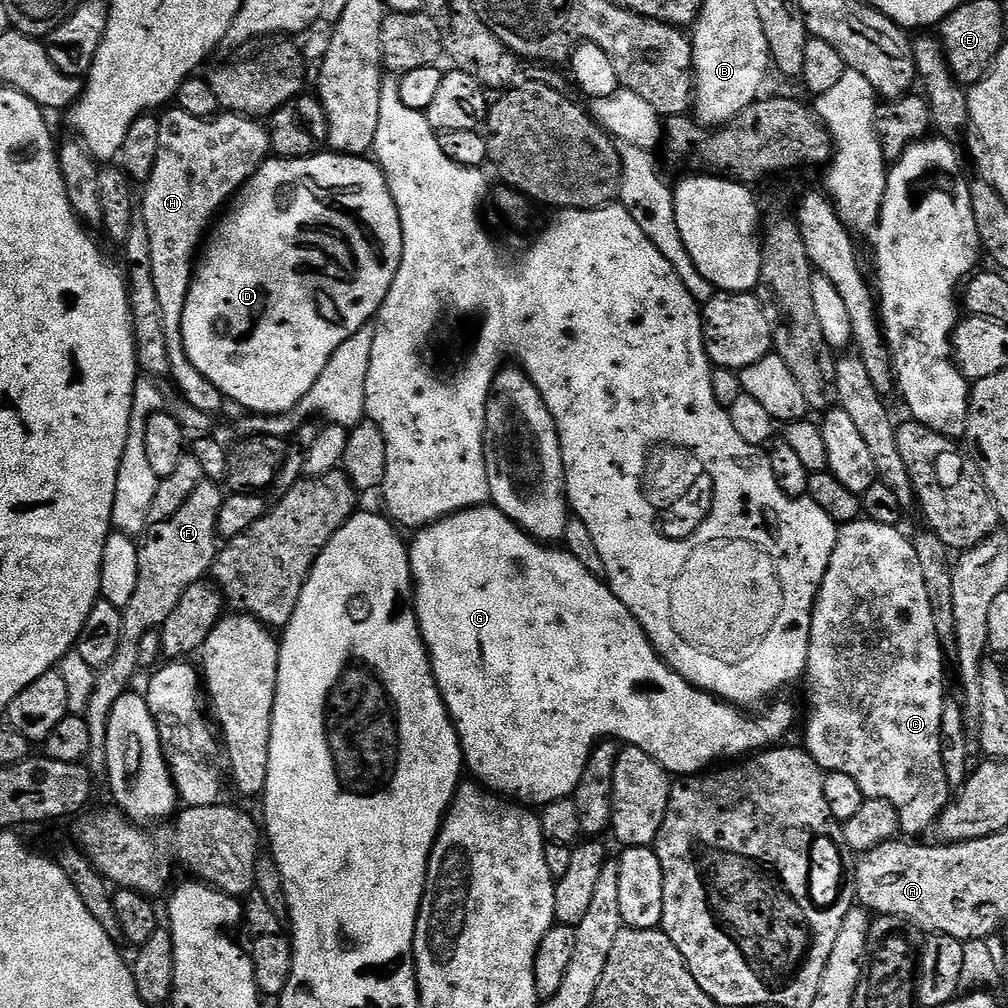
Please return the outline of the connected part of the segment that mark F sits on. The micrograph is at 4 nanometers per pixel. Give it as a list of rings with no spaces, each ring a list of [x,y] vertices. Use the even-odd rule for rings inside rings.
[[[190,454],[181,458],[174,474],[160,480],[154,502],[150,506],[148,525],[138,540],[138,584],[129,604],[122,609],[124,629],[122,638],[118,638],[118,654],[114,654],[112,661],[95,673],[96,681],[92,684],[88,705],[82,709],[84,721],[90,726],[92,747],[88,751],[86,764],[93,773],[105,771],[104,747],[110,710],[114,710],[114,702],[118,702],[118,698],[122,698],[131,689],[128,687],[138,673],[138,642],[142,642],[142,634],[163,626],[166,618],[170,618],[174,606],[178,606],[178,598],[182,598],[182,594],[186,594],[192,584],[205,579],[216,560],[216,522],[225,497],[220,487],[217,481],[206,478],[202,466]]]

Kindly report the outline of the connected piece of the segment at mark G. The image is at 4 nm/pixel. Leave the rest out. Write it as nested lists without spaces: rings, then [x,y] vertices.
[[[491,503],[480,504],[477,508],[464,508],[440,520],[419,529],[410,540],[408,557],[412,567],[414,585],[414,603],[416,617],[420,623],[420,633],[424,644],[428,647],[428,657],[432,663],[432,673],[438,682],[438,690],[444,699],[452,725],[460,739],[460,753],[464,756],[467,771],[472,771],[477,781],[485,788],[525,806],[543,806],[555,800],[566,800],[571,797],[578,786],[578,778],[582,778],[582,770],[586,770],[586,762],[592,753],[592,747],[605,738],[615,738],[625,745],[641,748],[663,766],[664,771],[673,777],[694,776],[705,771],[717,762],[728,762],[733,758],[744,758],[763,749],[773,747],[792,728],[796,720],[796,712],[788,704],[769,703],[764,716],[747,716],[747,711],[727,700],[717,698],[711,692],[695,688],[686,678],[682,678],[656,652],[656,647],[642,630],[642,626],[622,606],[622,602],[609,590],[601,577],[595,576],[574,554],[563,547],[549,546],[526,535],[513,520],[506,518],[502,510]]]

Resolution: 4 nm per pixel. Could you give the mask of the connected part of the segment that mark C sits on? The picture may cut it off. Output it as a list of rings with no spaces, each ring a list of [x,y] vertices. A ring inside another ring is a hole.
[[[867,518],[851,520],[849,524],[843,525],[836,533],[836,545],[834,546],[834,554],[830,554],[830,566],[826,566],[826,574],[822,578],[822,586],[816,595],[816,605],[812,611],[812,621],[810,622],[810,642],[808,643],[808,670],[806,673],[806,681],[808,680],[808,729],[804,732],[803,743],[806,745],[806,751],[818,762],[818,766],[823,768],[825,772],[845,772],[850,774],[850,778],[854,778],[854,782],[858,782],[858,786],[862,786],[865,797],[869,800],[874,798],[882,798],[888,800],[890,806],[894,806],[894,810],[898,810],[898,818],[900,819],[900,832],[907,834],[909,837],[916,838],[919,832],[924,832],[935,825],[937,817],[943,812],[950,799],[950,789],[948,779],[946,778],[946,770],[942,770],[942,746],[940,745],[940,731],[942,730],[942,706],[946,699],[944,693],[944,663],[946,657],[944,651],[940,648],[938,642],[938,634],[934,630],[934,613],[930,611],[930,597],[926,594],[926,585],[922,579],[922,566],[918,563],[918,554],[914,554],[914,546],[911,539],[900,533],[899,527],[890,525],[879,525]]]

